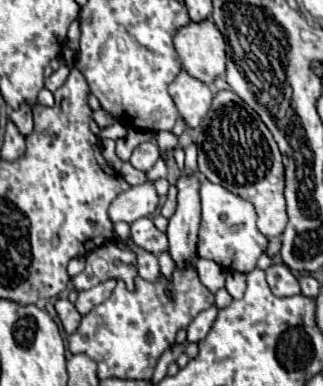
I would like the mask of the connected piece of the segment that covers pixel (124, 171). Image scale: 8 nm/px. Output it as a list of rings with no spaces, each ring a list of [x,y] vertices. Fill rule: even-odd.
[[[123,164],[123,168],[121,168],[121,172],[119,172],[131,186],[135,186],[135,184],[141,184],[141,182],[145,182],[147,180],[147,176],[145,176],[145,172],[141,172],[141,170],[135,170],[131,164]]]

